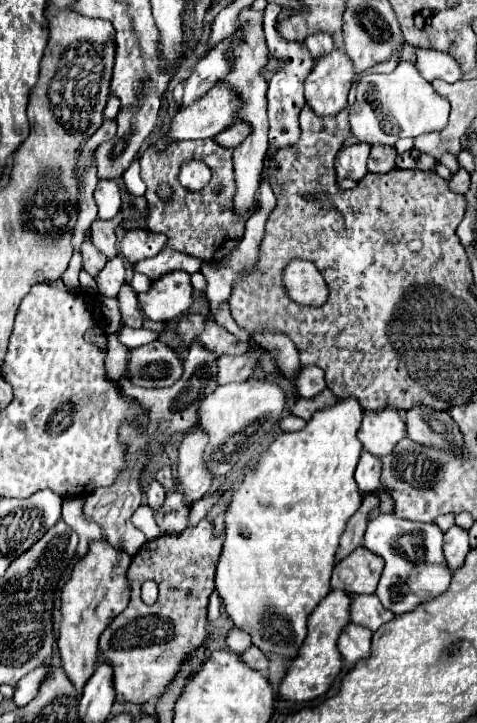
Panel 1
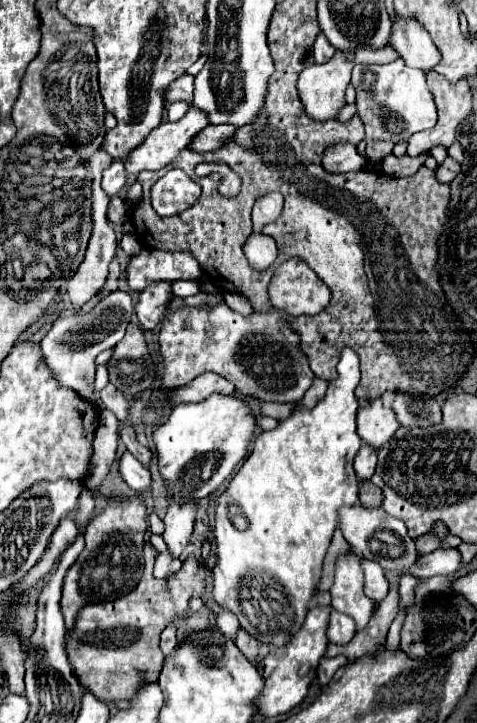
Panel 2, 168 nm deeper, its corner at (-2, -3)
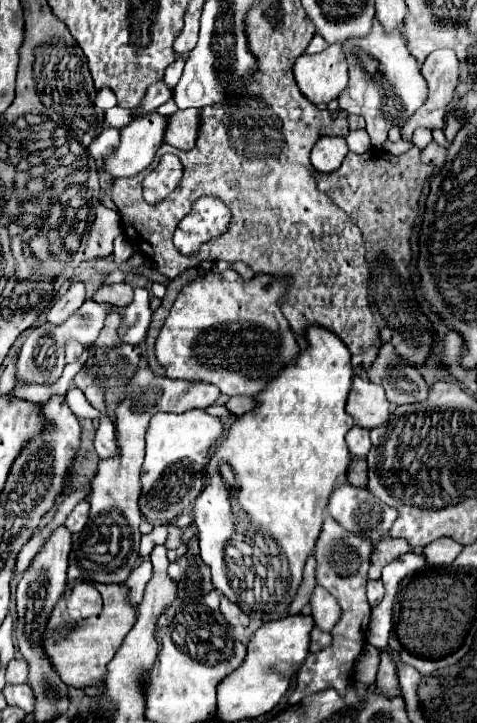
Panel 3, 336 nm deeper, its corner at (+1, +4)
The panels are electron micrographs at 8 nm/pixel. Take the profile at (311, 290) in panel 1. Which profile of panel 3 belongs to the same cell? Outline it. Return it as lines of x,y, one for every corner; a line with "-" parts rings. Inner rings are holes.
225,269
223,273
205,271
195,281
185,285
177,295
155,343
157,361
161,367
165,367
167,377
211,383
227,397
253,397
259,393
259,389
263,389
263,385
299,353
299,345
279,309
279,295
283,289
285,285
279,277
255,275
253,279
245,281
235,269

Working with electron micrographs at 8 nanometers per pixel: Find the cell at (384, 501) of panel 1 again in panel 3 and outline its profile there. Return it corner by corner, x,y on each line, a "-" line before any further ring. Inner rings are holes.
353,457
347,469
347,481
355,483
355,487
365,487
367,483
367,463
361,457

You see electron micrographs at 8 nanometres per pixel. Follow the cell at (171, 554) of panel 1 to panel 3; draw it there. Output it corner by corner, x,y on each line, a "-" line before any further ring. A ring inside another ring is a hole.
97,583
99,593
103,595
103,611
97,617
89,619
71,619
65,609
65,599
61,597
57,605
51,611
51,617
47,621
41,645
61,677
65,685
83,689
87,685
97,685
99,677
107,671
107,663
115,657
117,649
121,647
125,635
131,631
131,625
135,623
135,607
127,603
127,589
125,587
113,587
113,585
101,585

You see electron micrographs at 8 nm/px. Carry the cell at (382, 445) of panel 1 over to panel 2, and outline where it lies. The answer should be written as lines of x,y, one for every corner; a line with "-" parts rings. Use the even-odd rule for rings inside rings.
370,400
366,406
360,406
358,412
358,436
364,444
372,448
382,448
394,432
400,428
392,408
386,408
382,400

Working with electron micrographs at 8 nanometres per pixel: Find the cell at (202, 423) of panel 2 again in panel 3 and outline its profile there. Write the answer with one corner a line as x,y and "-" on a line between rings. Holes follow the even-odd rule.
201,409
185,413
155,413
145,433
145,461
141,467
139,511
151,525
165,525
179,517
203,491
207,455
223,437
223,425
217,417

